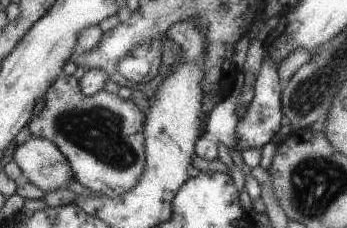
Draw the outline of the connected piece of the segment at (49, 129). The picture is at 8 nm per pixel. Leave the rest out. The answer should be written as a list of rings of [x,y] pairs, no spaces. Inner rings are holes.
[[[62,75],[44,94],[44,107],[33,121],[28,122],[26,130],[27,135],[49,139],[58,147],[73,169],[73,179],[102,196],[114,199],[128,193],[143,176],[145,145],[142,131],[145,117],[132,99],[125,100],[103,89],[94,95],[86,95],[79,88],[79,80],[75,76]]]

